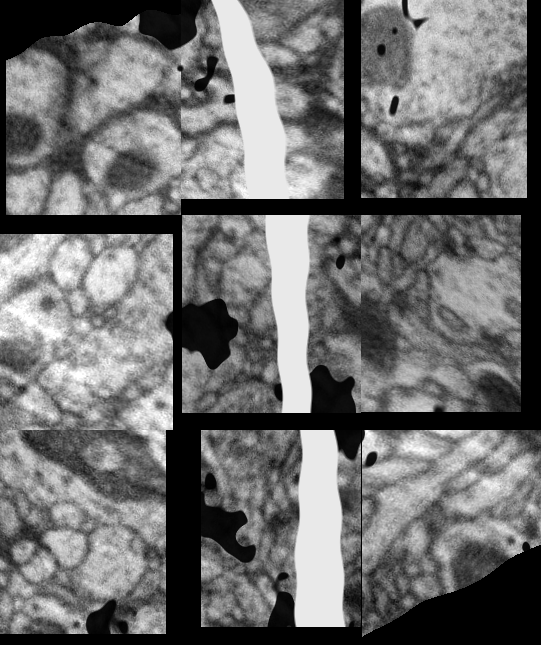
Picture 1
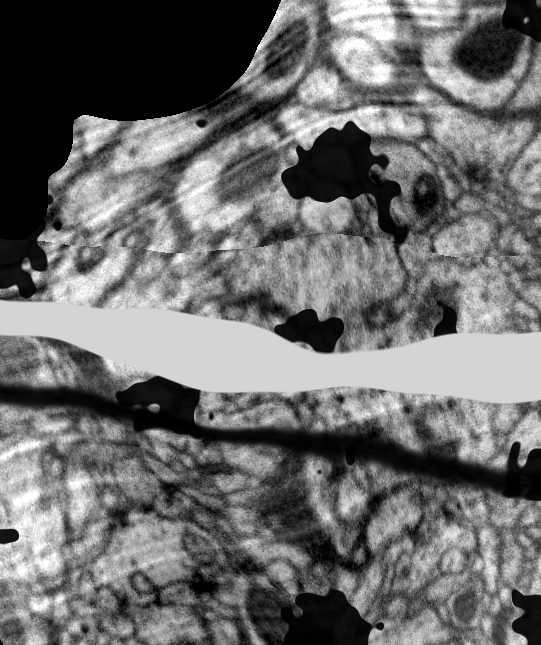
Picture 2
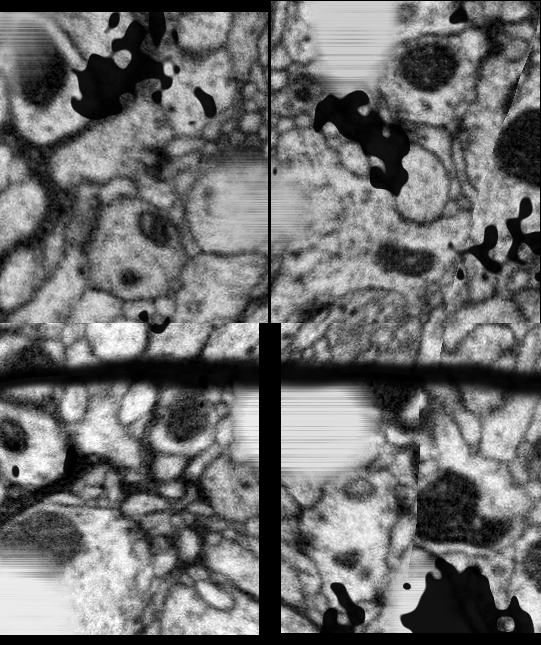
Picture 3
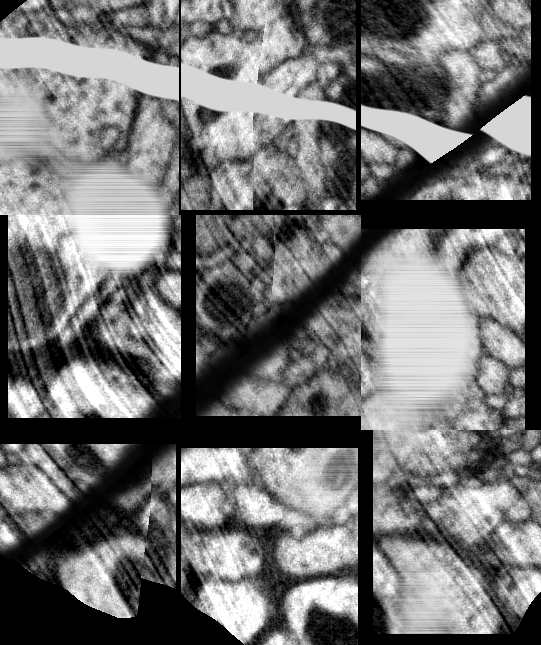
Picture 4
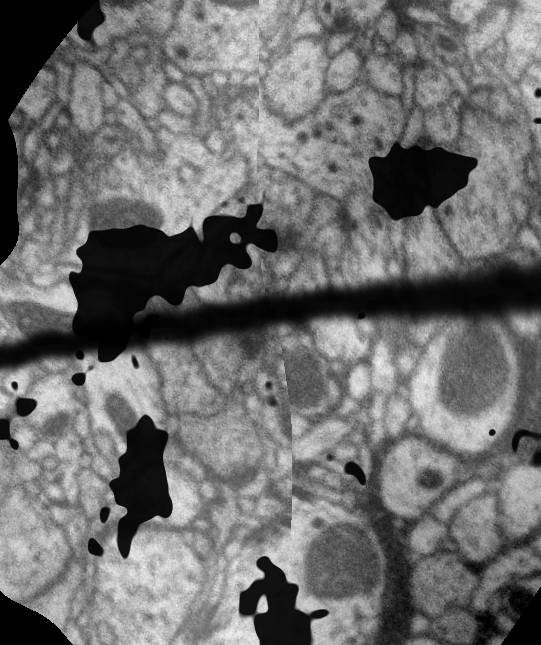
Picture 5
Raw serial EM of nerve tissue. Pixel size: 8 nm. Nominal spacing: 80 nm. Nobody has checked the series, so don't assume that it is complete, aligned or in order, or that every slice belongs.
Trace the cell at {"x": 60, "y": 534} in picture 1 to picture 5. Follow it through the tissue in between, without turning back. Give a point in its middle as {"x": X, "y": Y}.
{"x": 342, "y": 73}

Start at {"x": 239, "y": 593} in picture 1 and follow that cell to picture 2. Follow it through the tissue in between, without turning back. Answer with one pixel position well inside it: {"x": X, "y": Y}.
{"x": 512, "y": 557}

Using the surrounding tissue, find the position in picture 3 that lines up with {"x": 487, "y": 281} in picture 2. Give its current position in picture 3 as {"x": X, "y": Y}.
{"x": 292, "y": 155}

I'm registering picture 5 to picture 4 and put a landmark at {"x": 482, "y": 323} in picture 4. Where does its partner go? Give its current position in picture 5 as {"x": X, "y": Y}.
{"x": 336, "y": 82}

